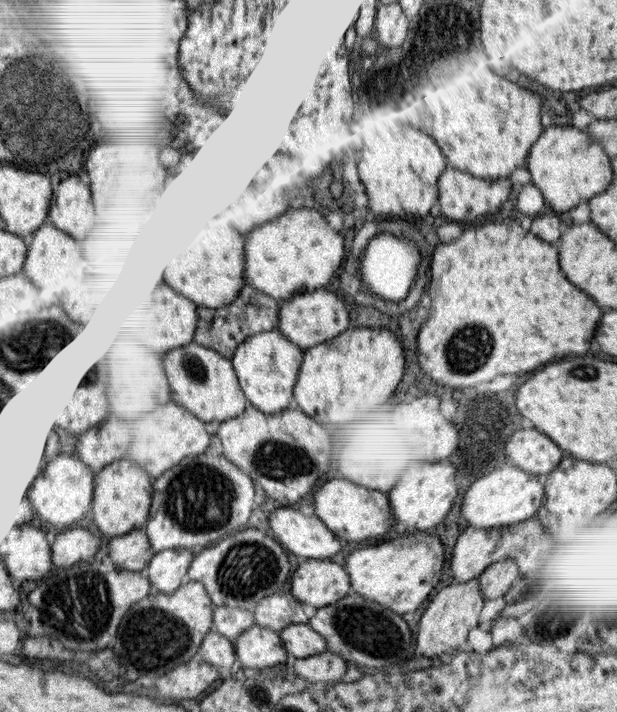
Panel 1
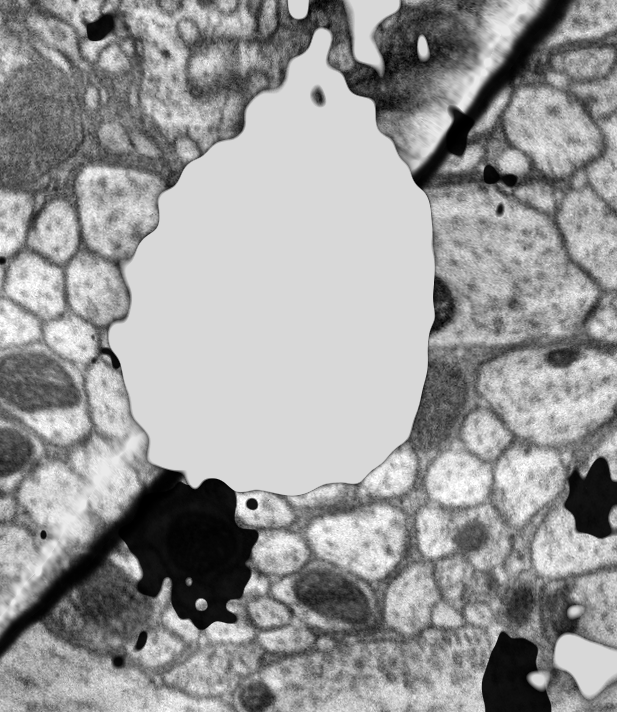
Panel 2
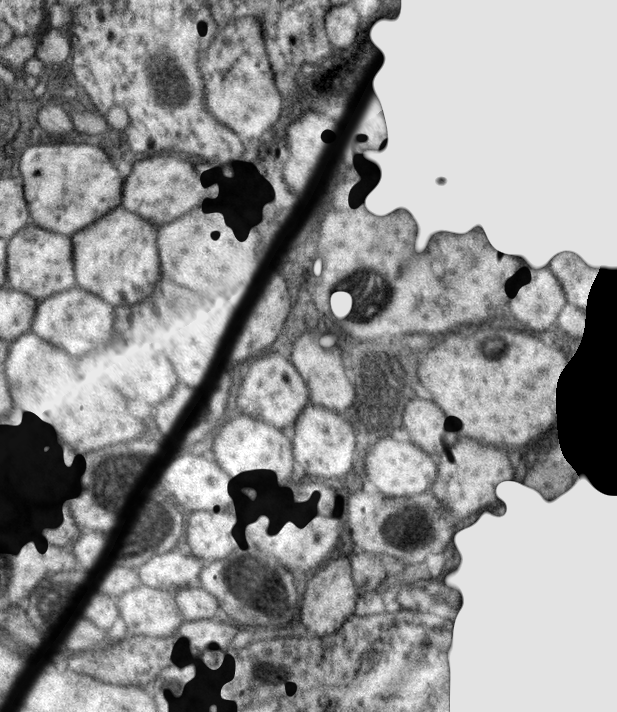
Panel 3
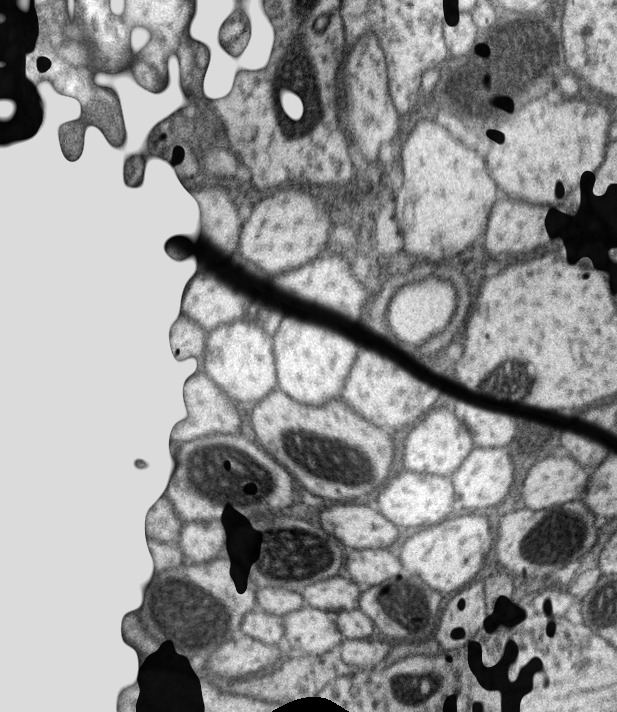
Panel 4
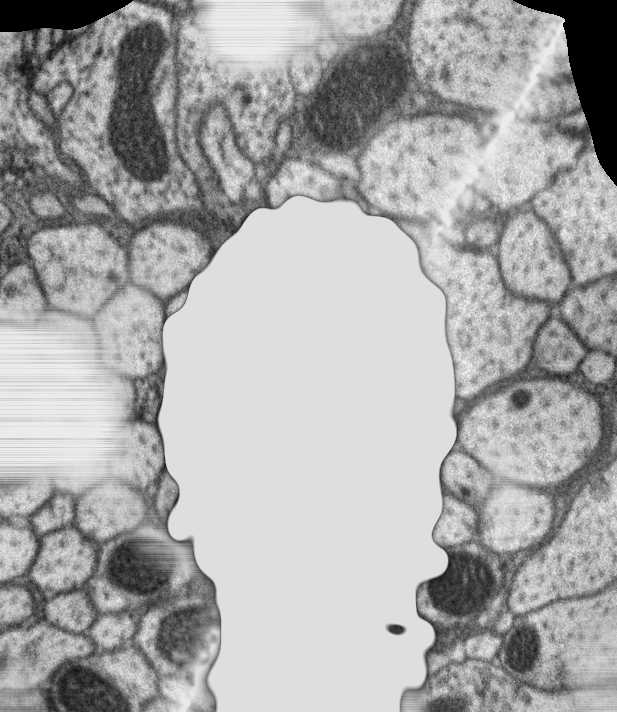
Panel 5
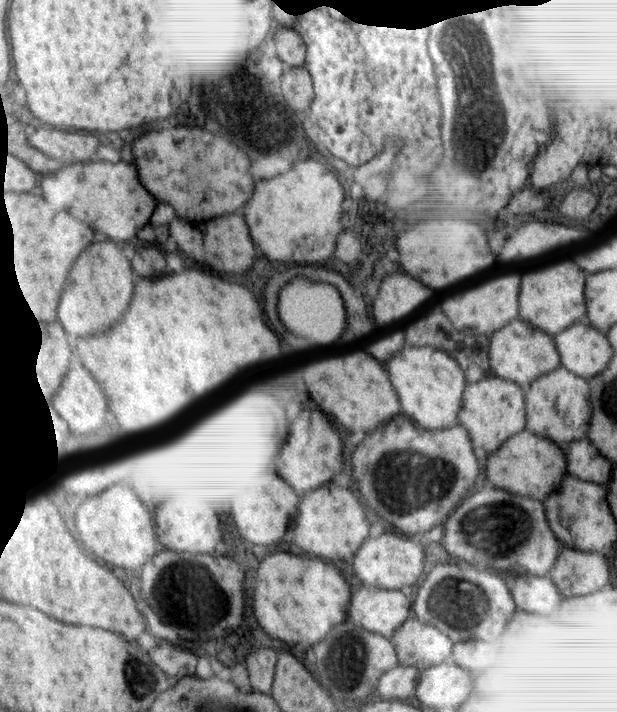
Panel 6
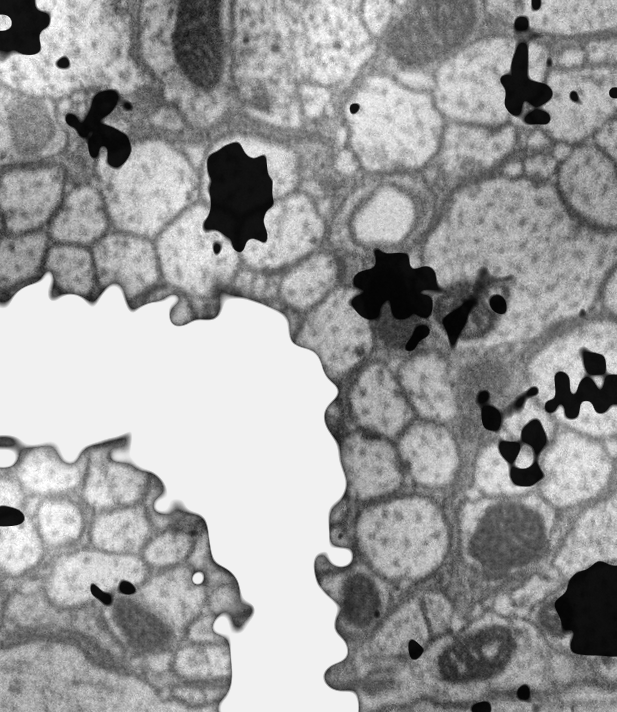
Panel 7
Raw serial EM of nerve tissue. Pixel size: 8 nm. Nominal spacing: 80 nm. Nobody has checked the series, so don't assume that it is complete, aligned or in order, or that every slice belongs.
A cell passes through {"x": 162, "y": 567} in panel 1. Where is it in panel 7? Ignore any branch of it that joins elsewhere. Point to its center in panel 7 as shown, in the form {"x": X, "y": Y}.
{"x": 168, "y": 548}

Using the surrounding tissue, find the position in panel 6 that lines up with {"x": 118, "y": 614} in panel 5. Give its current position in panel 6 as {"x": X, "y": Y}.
{"x": 533, "y": 580}

